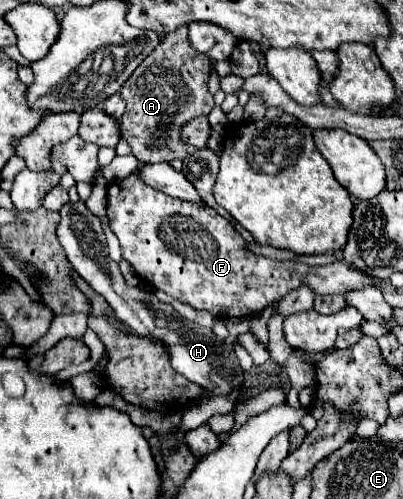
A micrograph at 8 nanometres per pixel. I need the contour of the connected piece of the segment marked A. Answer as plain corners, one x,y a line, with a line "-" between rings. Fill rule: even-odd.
179,26
173,34
165,36
161,44
137,66
137,70
131,74
131,78
125,82
121,88
119,96
125,100
127,110
121,120
121,136
127,140
131,146
131,154
141,160
141,162
171,162
175,158
183,160
189,152
191,146
181,144
179,134
181,126
197,116
207,116
213,110
213,96
207,90
209,82
209,70
211,70
211,60
205,58
205,54
197,52
191,48
189,38
187,38
187,26

